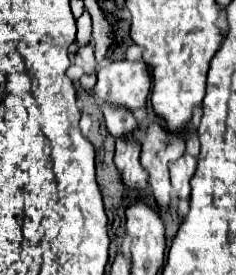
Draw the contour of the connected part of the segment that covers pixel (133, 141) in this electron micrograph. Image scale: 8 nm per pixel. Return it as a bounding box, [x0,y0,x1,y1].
[115,133,147,189]

